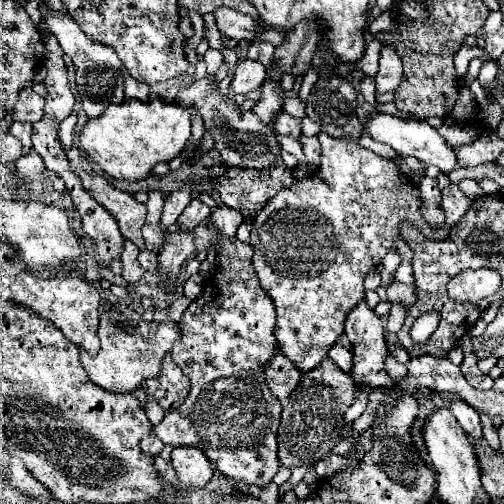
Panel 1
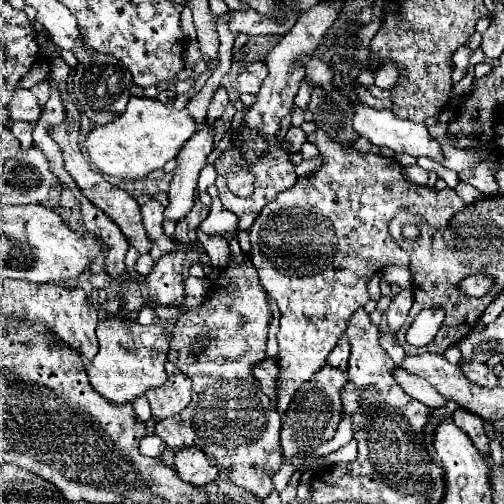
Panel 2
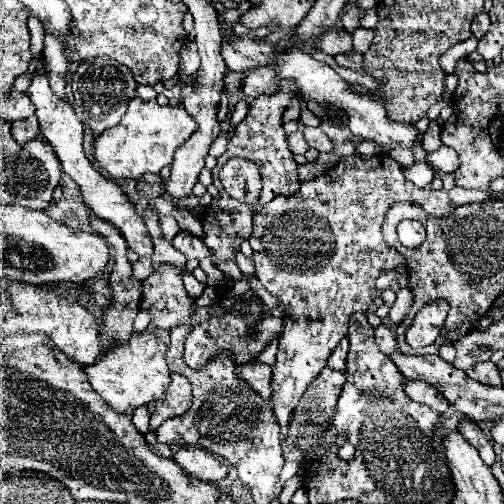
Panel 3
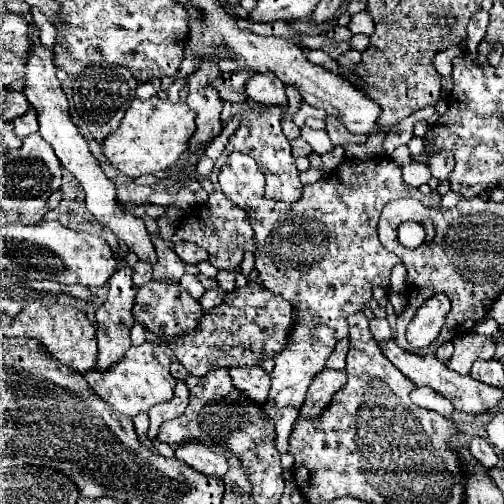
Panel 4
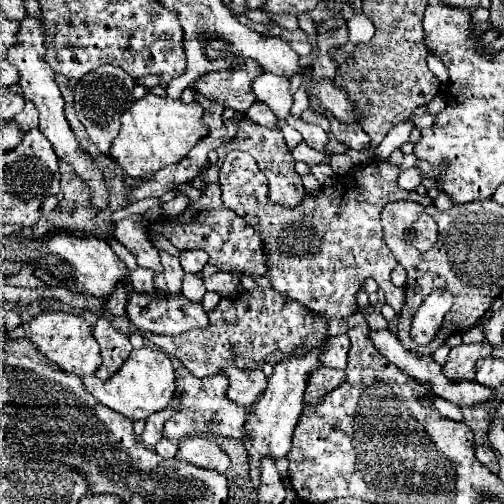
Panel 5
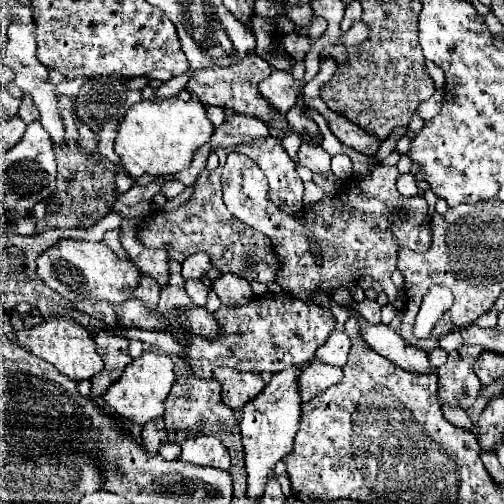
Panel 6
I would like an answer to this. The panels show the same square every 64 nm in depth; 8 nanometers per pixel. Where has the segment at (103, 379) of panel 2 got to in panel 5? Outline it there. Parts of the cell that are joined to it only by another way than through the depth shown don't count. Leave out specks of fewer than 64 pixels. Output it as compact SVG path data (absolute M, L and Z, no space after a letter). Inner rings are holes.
M142 346L140 350L132 350L128 360L122 364L120 372L112 374L108 380L88 376L88 378L82 378L82 382L100 404L124 414L130 420L148 418L150 414L164 410L176 392L172 360L168 354L160 352L156 346Z

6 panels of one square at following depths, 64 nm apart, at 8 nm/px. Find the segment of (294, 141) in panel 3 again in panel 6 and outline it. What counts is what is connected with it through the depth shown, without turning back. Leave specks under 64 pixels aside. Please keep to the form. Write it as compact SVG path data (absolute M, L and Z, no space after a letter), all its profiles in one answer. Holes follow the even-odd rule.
M302 144L298 148L298 162L312 172L330 172L330 154L322 146Z

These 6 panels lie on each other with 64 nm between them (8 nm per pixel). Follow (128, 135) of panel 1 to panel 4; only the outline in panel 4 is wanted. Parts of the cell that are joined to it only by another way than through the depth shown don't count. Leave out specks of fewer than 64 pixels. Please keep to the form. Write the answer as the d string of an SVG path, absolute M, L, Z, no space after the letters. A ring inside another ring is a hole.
M158 96L150 100L136 98L126 110L120 128L116 128L112 136L104 138L102 154L118 172L122 172L128 178L156 174L158 170L172 166L186 150L186 144L196 130L194 116L196 114L182 102L170 104L170 100L160 100Z

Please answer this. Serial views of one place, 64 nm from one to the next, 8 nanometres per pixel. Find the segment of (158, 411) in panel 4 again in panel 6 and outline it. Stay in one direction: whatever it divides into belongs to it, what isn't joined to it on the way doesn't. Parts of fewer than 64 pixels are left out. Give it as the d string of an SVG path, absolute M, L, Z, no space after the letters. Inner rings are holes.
M150 420L150 424L144 424L144 448L148 452L156 454L164 442L168 442L164 420Z

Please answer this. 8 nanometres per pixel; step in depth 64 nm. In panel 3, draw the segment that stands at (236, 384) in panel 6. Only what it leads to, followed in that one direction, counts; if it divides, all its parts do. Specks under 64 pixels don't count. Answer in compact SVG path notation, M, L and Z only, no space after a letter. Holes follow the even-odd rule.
M260 360L244 364L244 368L238 368L238 376L244 378L264 400L272 396L270 384L272 384L272 366L262 364Z

